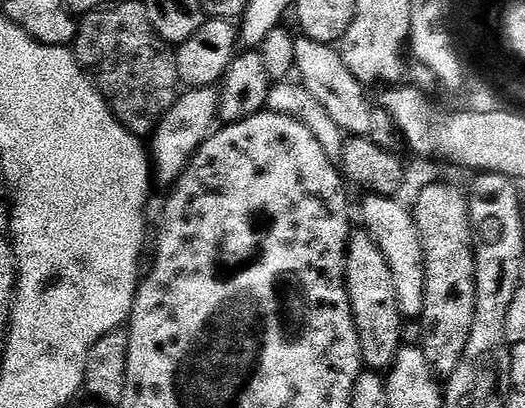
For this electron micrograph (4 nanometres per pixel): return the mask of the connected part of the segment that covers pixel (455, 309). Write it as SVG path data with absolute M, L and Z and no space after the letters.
M427 184L419 192L419 197L415 200L415 208L413 204L413 215L415 225L417 226L417 234L421 238L421 250L423 251L423 261L425 262L425 306L423 307L422 316L418 317L423 331L421 347L425 354L425 362L431 367L431 371L436 377L446 378L453 374L453 370L457 370L457 362L461 362L461 354L465 354L465 342L469 342L469 329L473 326L473 306L475 305L475 255L473 254L473 246L471 245L471 226L470 216L467 213L467 199L464 189L454 188L451 184Z

